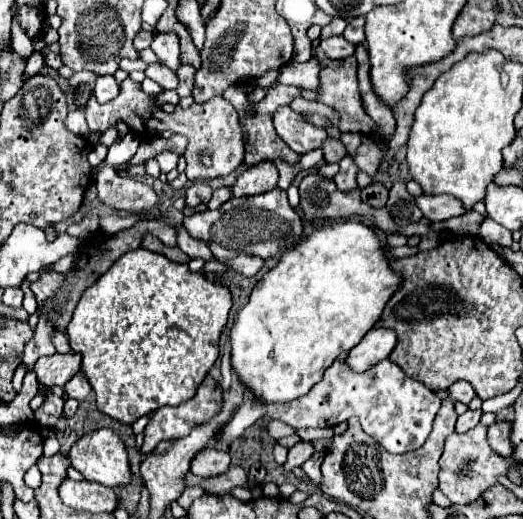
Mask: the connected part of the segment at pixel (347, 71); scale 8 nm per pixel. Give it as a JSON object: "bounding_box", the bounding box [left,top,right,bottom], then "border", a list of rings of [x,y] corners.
{"bounding_box":[319,57,377,135],"border":[[[355,57],[343,59],[339,69],[323,67],[319,73],[319,103],[329,105],[339,113],[339,131],[371,135],[377,133],[377,125],[365,113],[356,76]]]}

